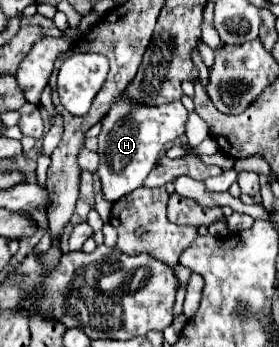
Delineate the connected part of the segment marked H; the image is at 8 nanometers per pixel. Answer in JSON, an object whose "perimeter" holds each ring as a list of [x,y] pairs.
{"perimeter":[[[116,99],[110,113],[102,119],[102,133],[98,135],[98,177],[102,183],[102,193],[106,201],[114,203],[122,195],[132,193],[134,189],[142,187],[144,179],[152,171],[154,163],[162,147],[168,141],[178,139],[184,135],[188,111],[180,101],[172,101],[162,107],[146,107],[146,105],[128,105],[128,101]]]}

